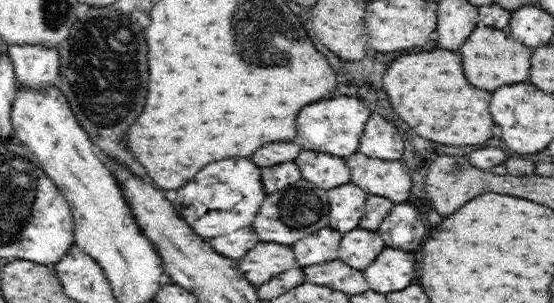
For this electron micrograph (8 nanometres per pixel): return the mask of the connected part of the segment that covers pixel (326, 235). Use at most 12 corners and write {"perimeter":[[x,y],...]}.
{"perimeter":[[321,228],[293,244],[299,266],[335,260],[344,233]]}

